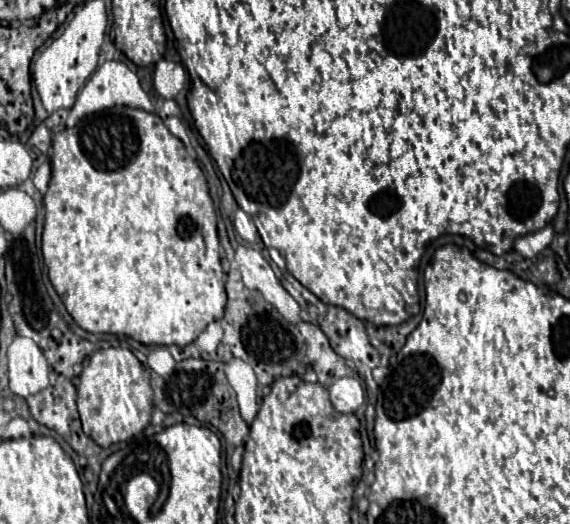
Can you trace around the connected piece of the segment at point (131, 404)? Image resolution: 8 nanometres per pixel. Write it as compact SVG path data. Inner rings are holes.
M126 348L98 350L86 362L78 382L78 412L84 434L90 436L98 446L108 448L110 444L130 440L140 434L152 414L152 388L144 376L144 366Z

